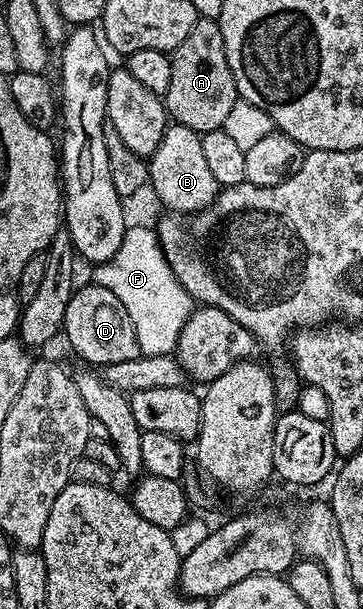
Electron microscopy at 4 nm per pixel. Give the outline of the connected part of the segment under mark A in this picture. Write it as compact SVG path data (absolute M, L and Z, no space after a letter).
M198 17L191 32L187 32L187 40L172 50L171 84L167 84L163 101L168 117L178 126L191 128L200 135L224 127L239 95L231 64L227 64L220 21Z

